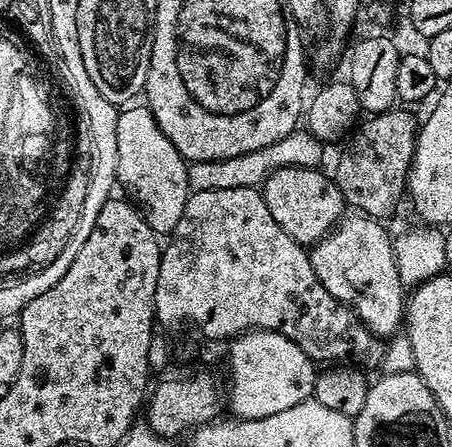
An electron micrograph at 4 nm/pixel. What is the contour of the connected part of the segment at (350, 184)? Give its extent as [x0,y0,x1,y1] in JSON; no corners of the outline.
[333,107,417,219]

